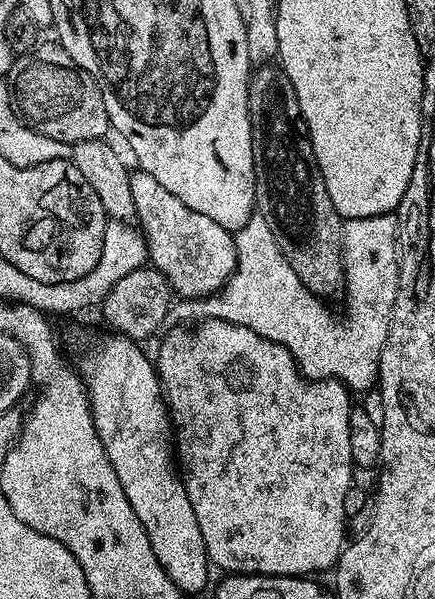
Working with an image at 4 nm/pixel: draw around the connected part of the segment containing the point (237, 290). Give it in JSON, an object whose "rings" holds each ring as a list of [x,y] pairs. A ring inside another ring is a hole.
{"rings":[[[257,213],[251,215],[249,221],[247,221],[239,231],[233,232],[233,236],[234,244],[236,245],[236,269],[234,270],[234,274],[231,275],[228,282],[222,286],[221,291],[206,296],[204,301],[179,302],[179,307],[178,304],[176,307],[176,315],[178,311],[180,318],[190,319],[189,321],[198,321],[205,317],[208,319],[223,319],[224,321],[235,323],[236,325],[244,325],[248,329],[252,329],[252,333],[260,333],[260,337],[284,345],[284,349],[288,349],[292,353],[292,357],[298,362],[298,370],[311,381],[315,379],[337,379],[338,382],[345,383],[347,388],[354,393],[357,393],[357,391],[366,391],[369,387],[373,388],[378,382],[378,366],[374,363],[374,357],[376,357],[376,353],[382,353],[382,350],[380,350],[378,345],[384,345],[384,341],[386,340],[385,337],[380,335],[380,333],[378,333],[378,337],[376,337],[376,335],[372,337],[372,333],[374,333],[372,329],[370,329],[370,337],[368,337],[368,339],[366,339],[364,333],[358,333],[358,335],[356,335],[356,329],[354,329],[354,331],[352,331],[352,329],[348,331],[348,327],[344,327],[344,317],[339,317],[333,310],[330,310],[326,315],[310,315],[310,313],[322,313],[322,310],[325,309],[327,304],[319,299],[318,296],[311,293],[311,291],[304,285],[304,281],[300,281],[300,277],[296,277],[292,265],[288,265],[288,261],[280,253],[280,249],[276,245],[276,237],[272,237],[272,229],[268,229],[268,221],[264,221],[262,215]]]}

